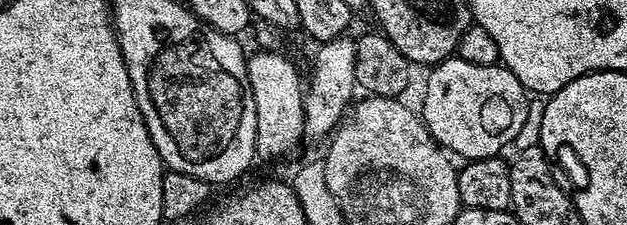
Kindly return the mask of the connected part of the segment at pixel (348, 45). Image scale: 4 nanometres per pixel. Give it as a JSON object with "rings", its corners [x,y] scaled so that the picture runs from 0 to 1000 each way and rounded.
{"rings":[[[541,160],[512,191],[506,218],[507,262],[501,276],[501,316],[494,329],[494,364],[491,347],[491,396],[482,440],[482,476],[488,520],[486,609],[490,618],[514,609],[518,618],[545,538],[566,431],[563,418],[568,418],[566,173],[558,160]]]}

